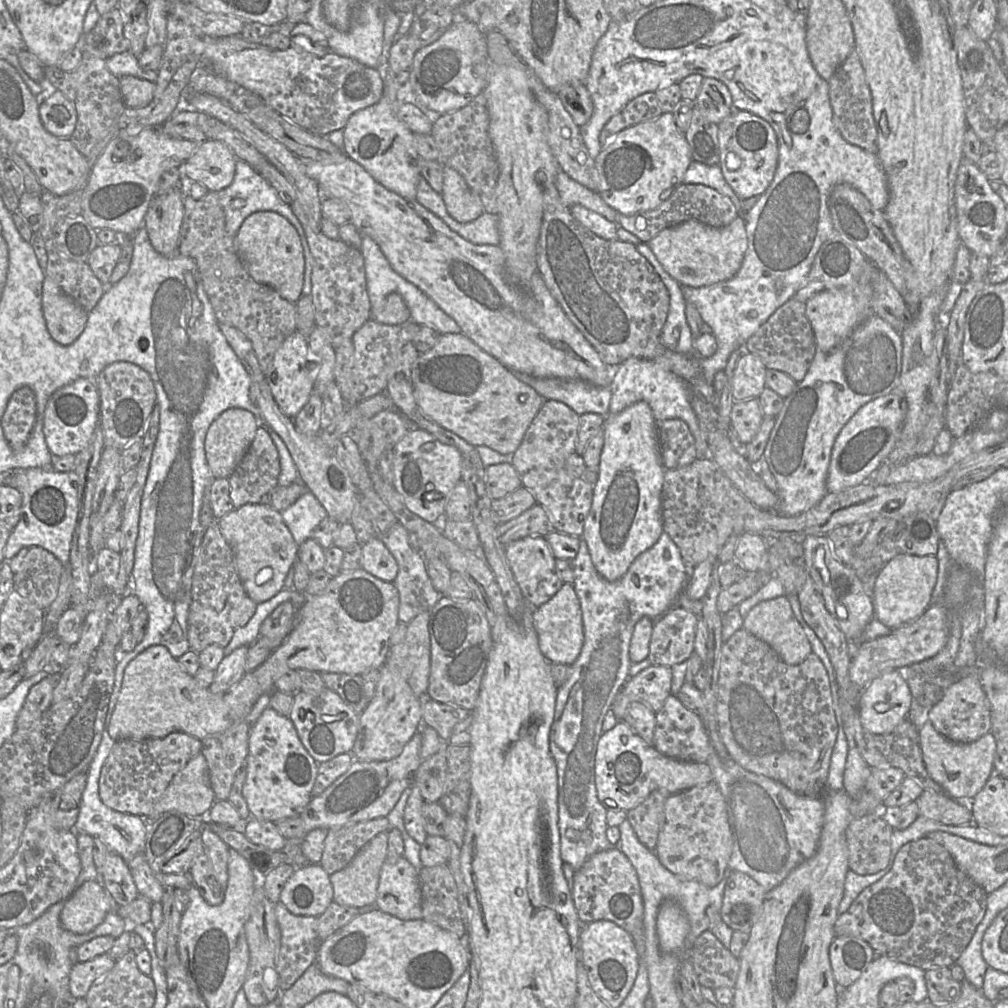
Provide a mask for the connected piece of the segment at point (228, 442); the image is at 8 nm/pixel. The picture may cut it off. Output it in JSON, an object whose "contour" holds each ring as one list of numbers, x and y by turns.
{"contour":[[232,408,224,411,210,425,204,449,207,463,215,479,228,478,247,453,260,427,256,417,244,409]]}

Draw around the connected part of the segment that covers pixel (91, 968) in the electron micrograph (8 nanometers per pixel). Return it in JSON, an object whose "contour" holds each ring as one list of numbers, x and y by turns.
{"contour":[[105,953,86,962,74,963,69,980,72,999,85,998,91,986,103,978,115,962,116,960]]}

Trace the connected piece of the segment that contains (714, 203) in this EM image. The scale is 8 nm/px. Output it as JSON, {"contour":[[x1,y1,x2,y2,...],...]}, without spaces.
{"contour":[[680,184,660,206,650,211,625,215,616,211,617,225,634,234,642,243,649,242,665,228,679,225,688,220,697,220,707,226,722,228,738,216,736,207,729,197,702,184]]}

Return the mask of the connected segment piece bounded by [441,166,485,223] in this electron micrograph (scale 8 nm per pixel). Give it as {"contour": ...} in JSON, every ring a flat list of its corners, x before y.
{"contour":[[444,166,442,197,449,214,458,222,475,220,484,213,480,199,453,168]]}

